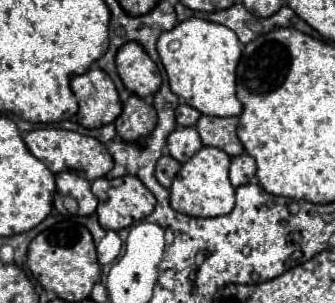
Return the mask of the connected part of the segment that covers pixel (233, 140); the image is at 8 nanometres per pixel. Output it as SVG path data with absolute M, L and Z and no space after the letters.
M203 115L197 121L195 129L197 129L203 145L217 147L217 149L225 151L229 157L237 157L243 153L243 145L237 137L237 123L239 123L239 117Z

